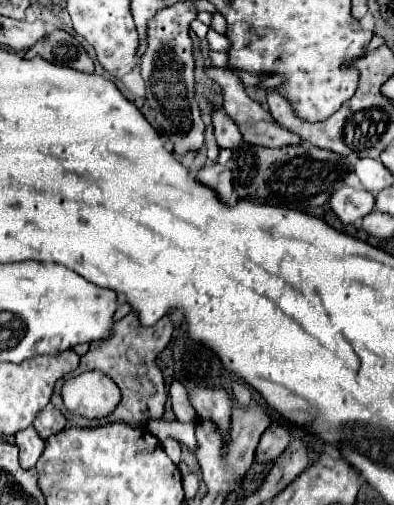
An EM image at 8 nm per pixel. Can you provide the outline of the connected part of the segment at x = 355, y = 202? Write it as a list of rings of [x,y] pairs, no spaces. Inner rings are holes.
[[[341,187],[329,199],[329,205],[331,205],[333,213],[345,225],[349,225],[349,223],[365,217],[367,213],[371,213],[373,203],[375,203],[373,193],[369,193],[365,189],[353,189],[353,187]]]

